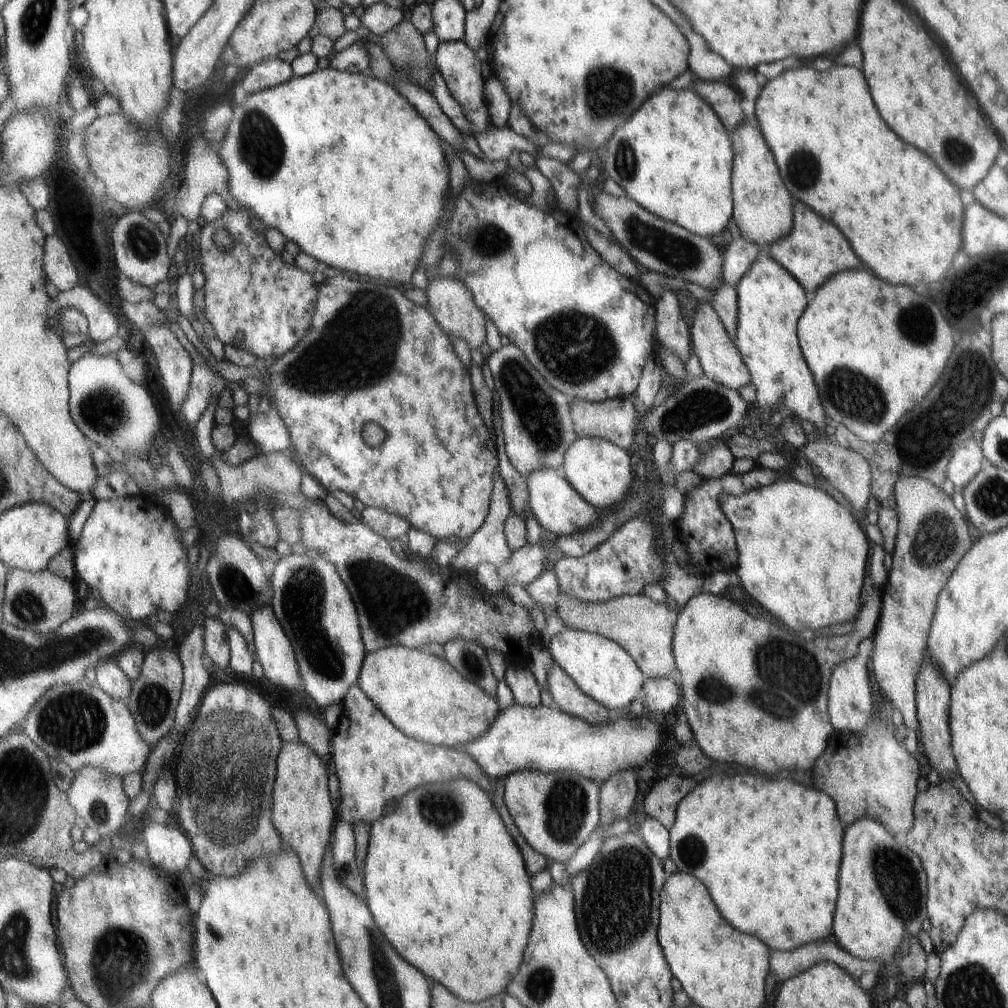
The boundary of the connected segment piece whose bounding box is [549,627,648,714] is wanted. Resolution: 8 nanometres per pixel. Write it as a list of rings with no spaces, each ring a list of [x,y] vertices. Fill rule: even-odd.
[[[567,627],[554,635],[549,646],[553,658],[566,672],[588,693],[588,696],[608,705],[615,714],[626,713],[636,700],[642,698],[647,683],[647,676],[635,657],[615,640]]]

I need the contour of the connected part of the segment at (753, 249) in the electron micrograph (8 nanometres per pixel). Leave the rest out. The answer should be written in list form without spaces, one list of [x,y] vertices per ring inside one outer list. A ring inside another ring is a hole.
[[[742,235],[732,239],[724,250],[724,283],[732,288],[738,287],[743,276],[751,270],[761,249],[759,244],[746,240]]]

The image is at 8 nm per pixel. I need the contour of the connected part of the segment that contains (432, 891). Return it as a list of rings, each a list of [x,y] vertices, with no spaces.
[[[456,778],[448,782],[426,784],[422,788],[412,790],[399,800],[400,804],[395,806],[382,820],[373,824],[373,833],[369,855],[366,865],[366,886],[368,888],[368,906],[370,906],[380,928],[399,950],[400,954],[427,973],[436,982],[444,984],[456,996],[468,1002],[482,1002],[494,997],[504,997],[509,992],[512,982],[520,976],[527,950],[535,931],[536,899],[537,894],[532,886],[532,875],[529,871],[527,860],[523,849],[520,848],[515,836],[508,830],[503,816],[495,802],[490,799],[479,784],[468,778]]]

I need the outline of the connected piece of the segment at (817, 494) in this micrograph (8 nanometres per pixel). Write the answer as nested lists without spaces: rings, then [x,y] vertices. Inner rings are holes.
[[[789,477],[744,493],[744,496],[725,496],[720,504],[735,529],[739,562],[734,571],[742,589],[762,608],[766,608],[779,621],[782,620],[788,628],[810,634],[818,628],[856,618],[861,609],[860,594],[870,544],[865,530],[860,528],[848,509],[817,486],[807,486]]]

